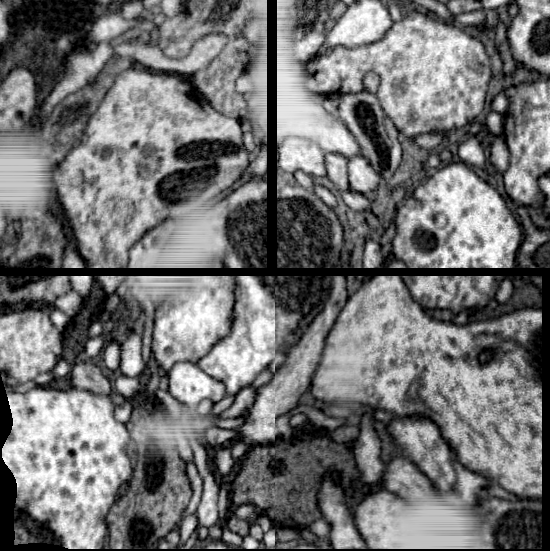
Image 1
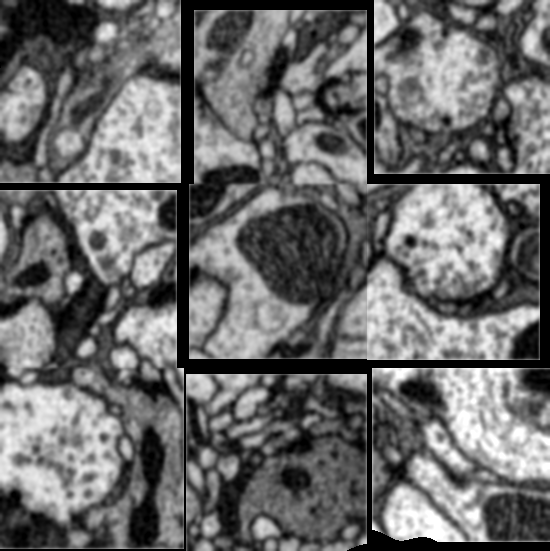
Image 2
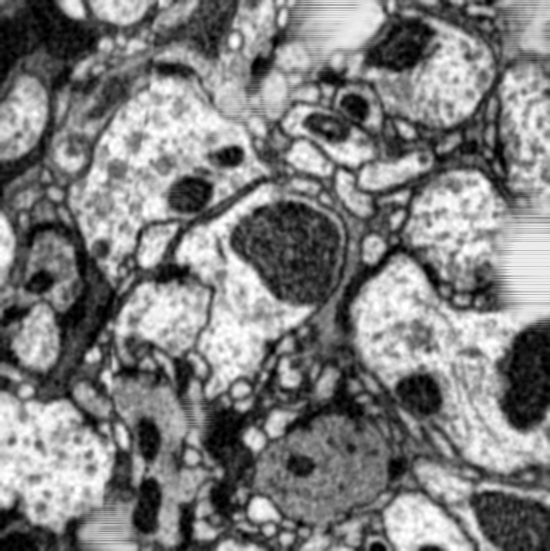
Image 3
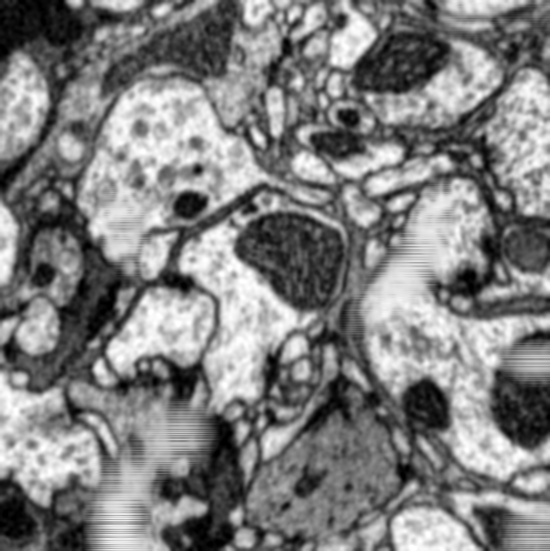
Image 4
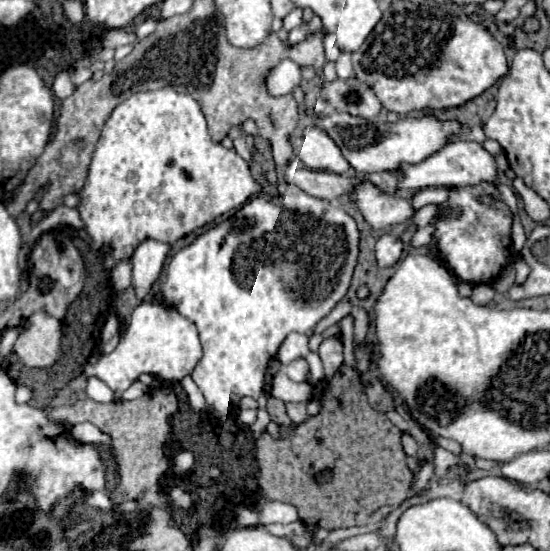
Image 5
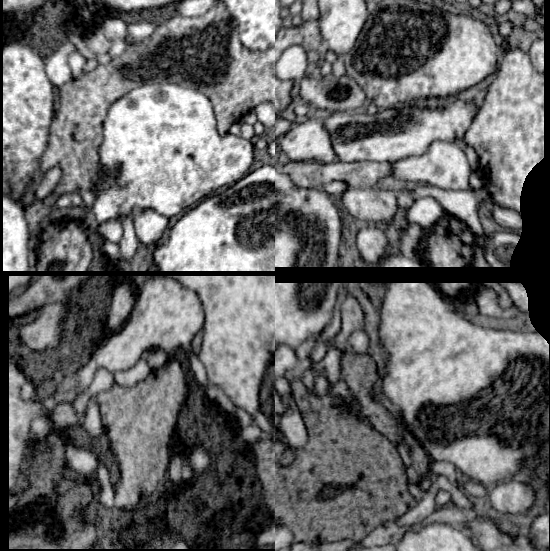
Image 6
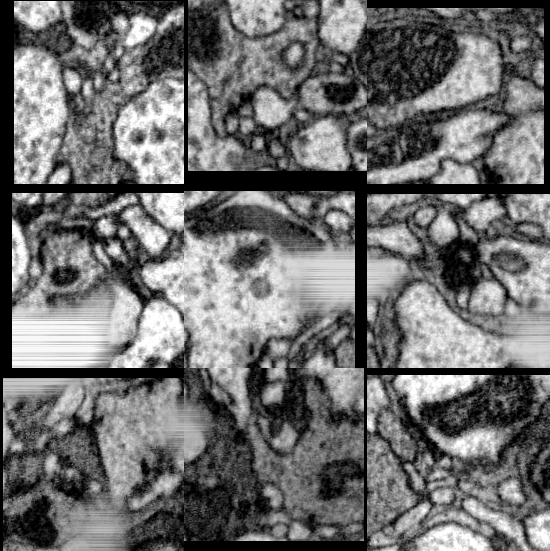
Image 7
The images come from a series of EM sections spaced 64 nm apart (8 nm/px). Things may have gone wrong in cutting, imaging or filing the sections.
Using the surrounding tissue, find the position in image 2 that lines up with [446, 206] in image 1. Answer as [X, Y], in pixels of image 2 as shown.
[435, 206]

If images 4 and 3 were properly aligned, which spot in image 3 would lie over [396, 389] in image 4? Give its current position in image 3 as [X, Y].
[396, 382]

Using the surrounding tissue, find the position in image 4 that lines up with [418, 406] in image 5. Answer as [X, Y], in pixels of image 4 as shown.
[414, 411]

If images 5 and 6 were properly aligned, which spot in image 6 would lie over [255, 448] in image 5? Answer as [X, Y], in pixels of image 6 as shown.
[256, 467]

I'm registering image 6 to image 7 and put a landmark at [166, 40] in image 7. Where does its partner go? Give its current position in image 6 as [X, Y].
[159, 49]

